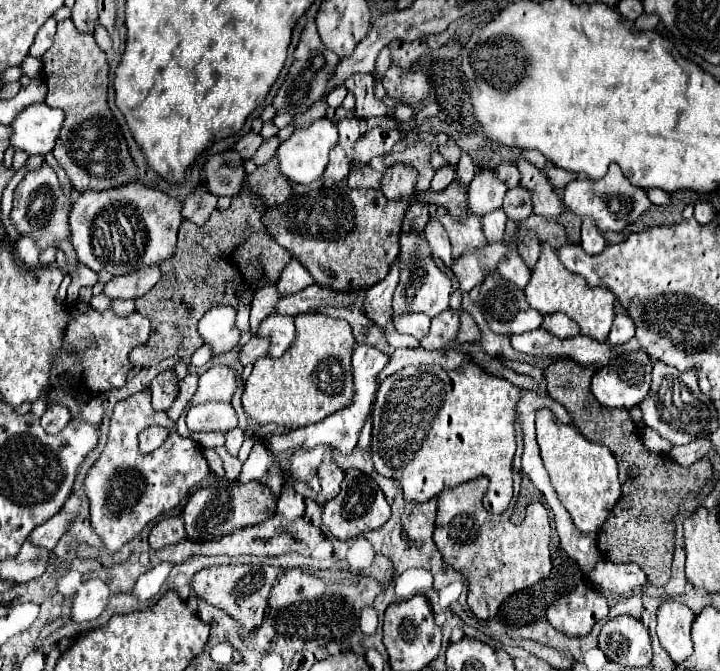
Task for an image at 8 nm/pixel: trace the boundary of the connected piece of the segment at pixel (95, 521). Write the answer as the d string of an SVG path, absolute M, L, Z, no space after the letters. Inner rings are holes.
M149 389L135 393L133 397L123 399L115 405L109 421L107 445L85 477L83 491L89 499L91 527L95 529L109 553L119 553L121 547L139 537L139 533L151 521L159 519L167 511L173 511L183 499L203 487L209 479L211 469L207 465L201 445L193 439L181 437L167 413L157 413L151 407ZM151 425L165 427L169 435L159 449L143 455L139 451L137 437L143 429Z

